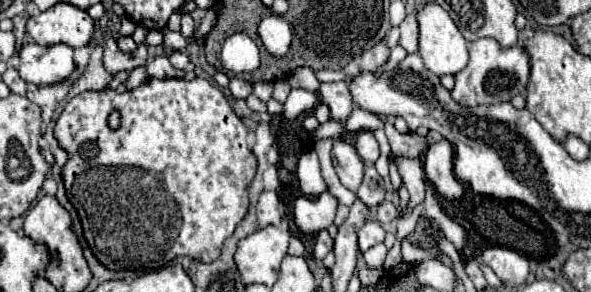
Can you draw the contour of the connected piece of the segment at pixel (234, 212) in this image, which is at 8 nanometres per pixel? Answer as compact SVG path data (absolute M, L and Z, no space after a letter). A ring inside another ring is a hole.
M149 78L143 82L139 88L131 92L117 94L115 90L99 90L99 92L83 92L71 98L71 102L65 106L63 114L59 116L55 124L55 138L59 146L69 154L67 164L61 168L63 184L65 184L65 194L73 208L79 212L81 226L83 226L83 236L95 254L95 258L109 270L133 270L133 272L155 272L165 268L169 262L173 262L177 256L189 256L197 262L215 262L219 258L221 246L225 238L229 238L235 230L235 226L243 220L247 214L247 186L251 184L255 170L257 170L257 160L251 154L247 146L247 126L241 122L241 118L233 112L229 100L223 96L223 92L207 82L205 78L193 78L193 80L157 80ZM111 110L121 112L121 126L119 130L109 130L107 126L107 116Z

